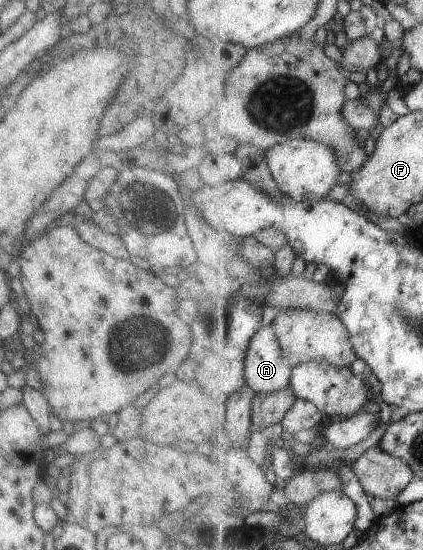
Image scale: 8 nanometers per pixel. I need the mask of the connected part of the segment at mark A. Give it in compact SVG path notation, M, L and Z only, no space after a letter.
M271 322L250 343L245 362L246 381L256 394L274 393L291 386L293 368L284 358L277 330Z

